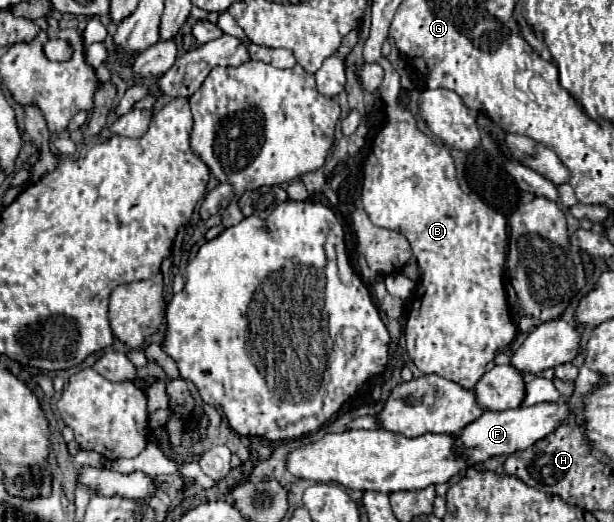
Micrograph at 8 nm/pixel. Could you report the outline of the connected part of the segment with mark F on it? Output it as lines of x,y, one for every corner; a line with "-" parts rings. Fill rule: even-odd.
537,403
531,407
517,407
509,411
485,411
473,425
467,425
461,433
457,433
457,453
473,463
483,463
495,455
511,455
515,451
529,449
539,439
553,433
559,425
569,421
571,417
569,403

